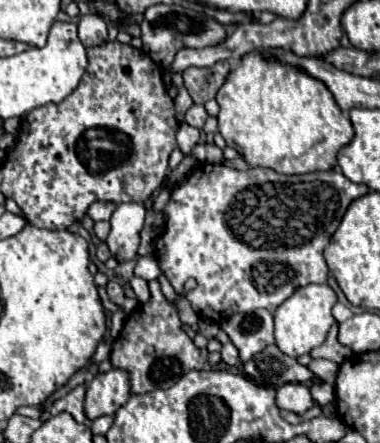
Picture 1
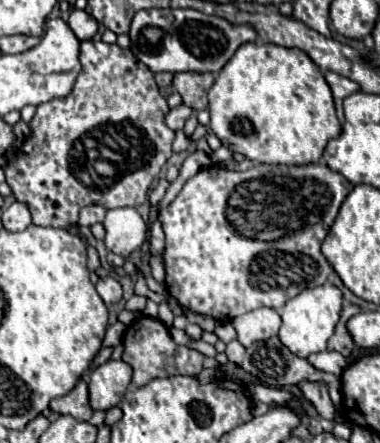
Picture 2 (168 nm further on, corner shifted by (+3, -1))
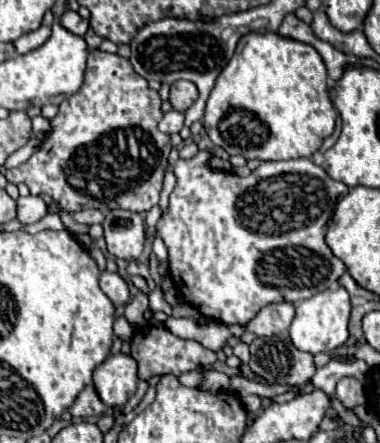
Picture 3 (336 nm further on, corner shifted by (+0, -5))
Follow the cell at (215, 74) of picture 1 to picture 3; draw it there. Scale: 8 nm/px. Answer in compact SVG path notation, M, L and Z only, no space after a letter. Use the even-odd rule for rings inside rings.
M175 81L171 85L171 97L169 97L173 109L187 111L197 101L197 85L191 81Z

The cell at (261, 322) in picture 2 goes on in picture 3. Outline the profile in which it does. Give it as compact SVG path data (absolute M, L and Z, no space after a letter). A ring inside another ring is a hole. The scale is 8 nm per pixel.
M273 303L265 305L247 325L245 331L253 333L255 337L273 337L281 331L285 331L291 325L291 319L295 315L295 309L291 303Z

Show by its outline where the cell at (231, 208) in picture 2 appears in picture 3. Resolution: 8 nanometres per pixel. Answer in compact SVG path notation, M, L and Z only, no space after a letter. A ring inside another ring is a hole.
M193 157L189 161L179 159L175 163L175 177L177 177L177 185L169 197L169 211L167 215L163 215L157 223L157 233L163 237L167 251L169 251L169 275L175 283L175 289L179 291L179 295L193 305L195 309L199 309L205 317L213 319L213 321L221 321L221 323L237 323L237 325L245 325L261 307L269 305L269 303L297 303L299 299L309 299L311 295L317 295L329 287L333 287L337 283L337 279L345 273L345 265L341 259L337 259L331 249L325 245L325 233L327 233L327 223L331 221L331 213L335 209L335 203L341 195L349 193L349 187L341 181L331 179L321 167L317 167L311 159L291 159L291 161L271 161L271 163L261 163L259 169L255 169L251 175L247 177L239 177L235 173L225 173L225 171L215 171L207 167L207 159L209 157Z

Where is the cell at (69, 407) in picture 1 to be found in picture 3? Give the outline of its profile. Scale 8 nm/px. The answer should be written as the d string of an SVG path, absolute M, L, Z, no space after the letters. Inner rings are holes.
M87 385L75 403L69 407L69 413L77 419L87 419L87 417L101 417L107 411L107 407L101 403L101 399L95 393L93 385Z

